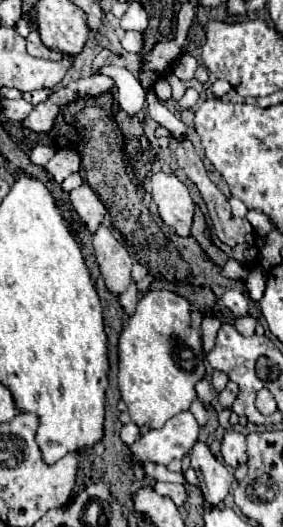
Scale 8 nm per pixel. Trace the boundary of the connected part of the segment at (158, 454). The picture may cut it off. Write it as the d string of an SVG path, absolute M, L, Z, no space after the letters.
M189 411L171 417L161 429L147 431L135 445L131 445L131 459L153 461L167 465L171 459L181 459L197 443L199 423Z

